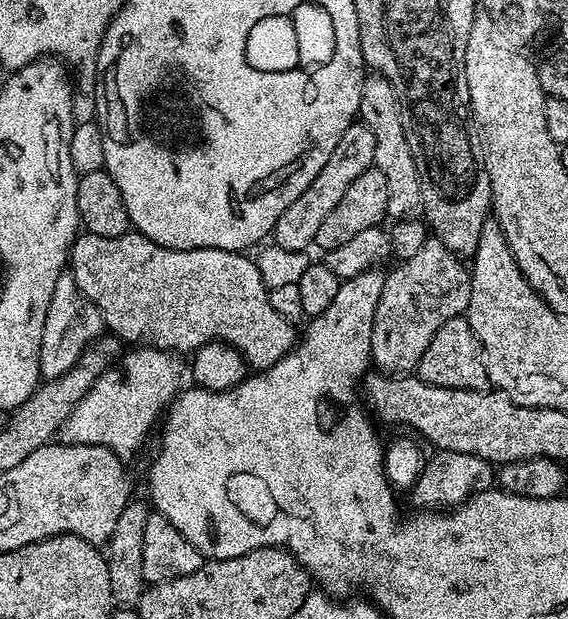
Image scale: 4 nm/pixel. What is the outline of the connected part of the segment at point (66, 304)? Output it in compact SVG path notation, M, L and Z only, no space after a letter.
M63 271L56 279L56 291L48 303L48 315L44 319L44 331L40 335L38 371L43 378L53 379L72 369L85 349L103 336L102 313L76 287L74 276Z

